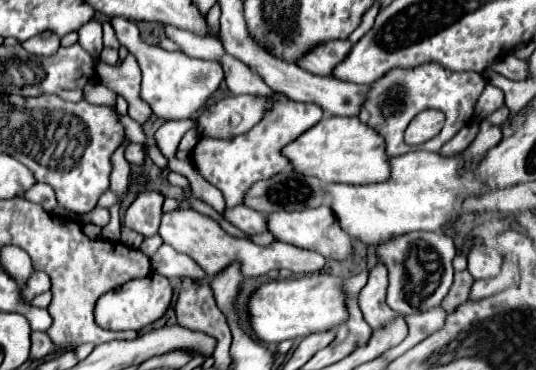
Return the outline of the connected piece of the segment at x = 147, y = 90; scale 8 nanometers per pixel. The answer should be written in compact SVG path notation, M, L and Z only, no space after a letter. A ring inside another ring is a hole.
M112 18L112 28L124 48L136 56L142 70L142 92L140 96L150 104L152 112L164 120L190 118L198 108L202 108L208 96L220 86L224 78L222 64L216 60L190 58L182 52L166 52L158 46L150 46L140 38L137 24L128 18Z

